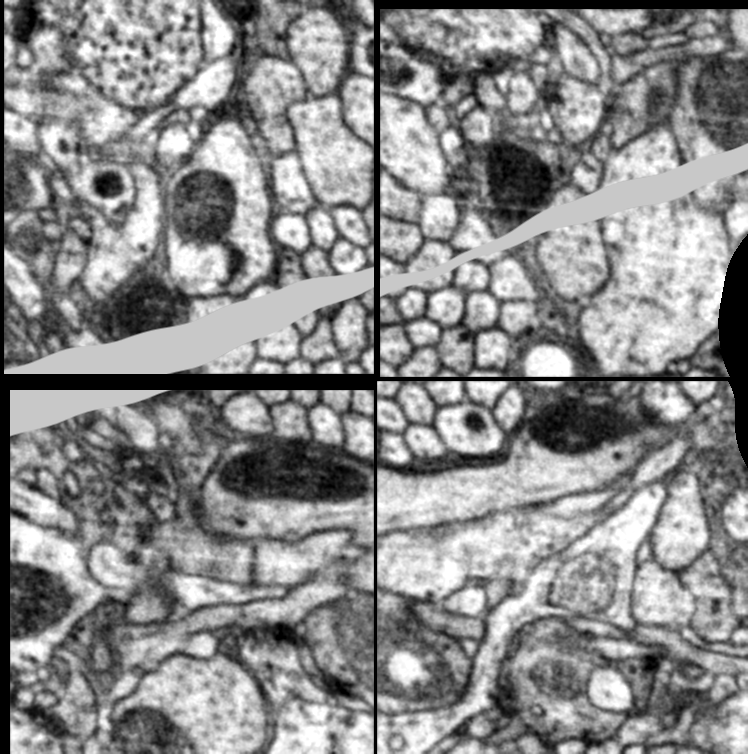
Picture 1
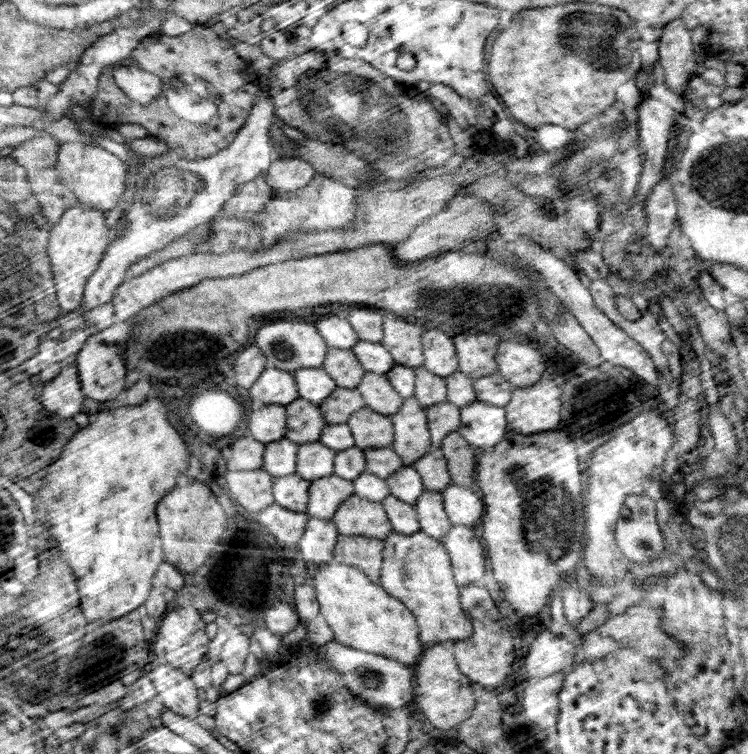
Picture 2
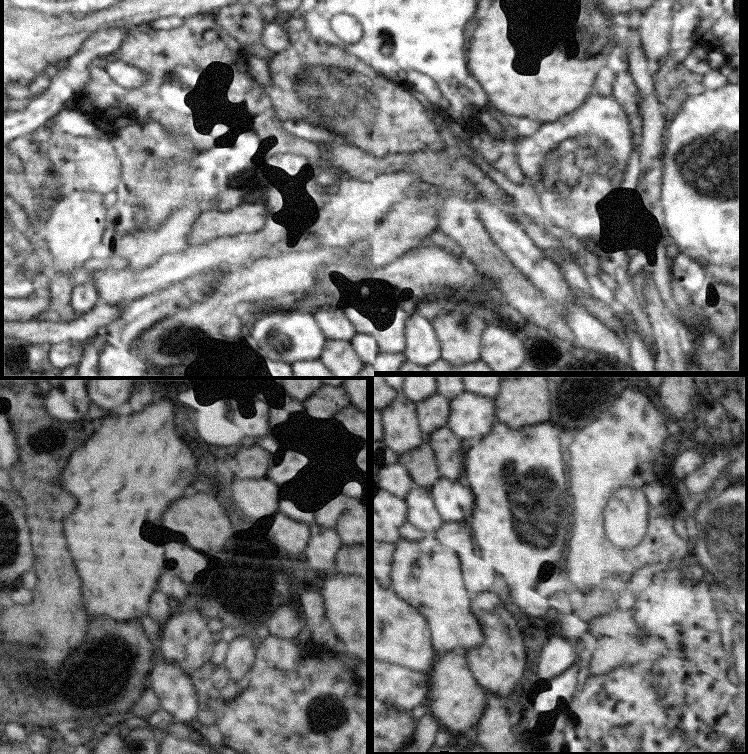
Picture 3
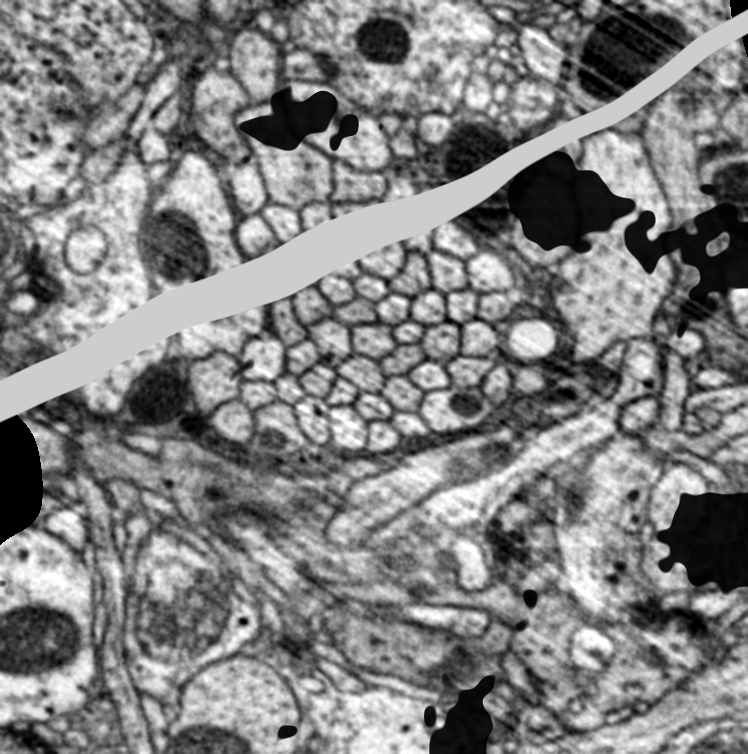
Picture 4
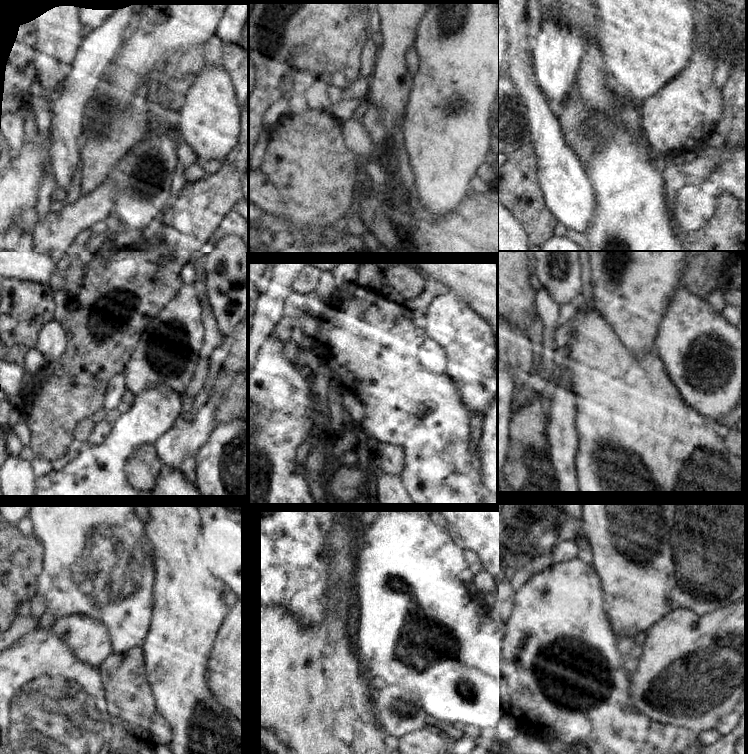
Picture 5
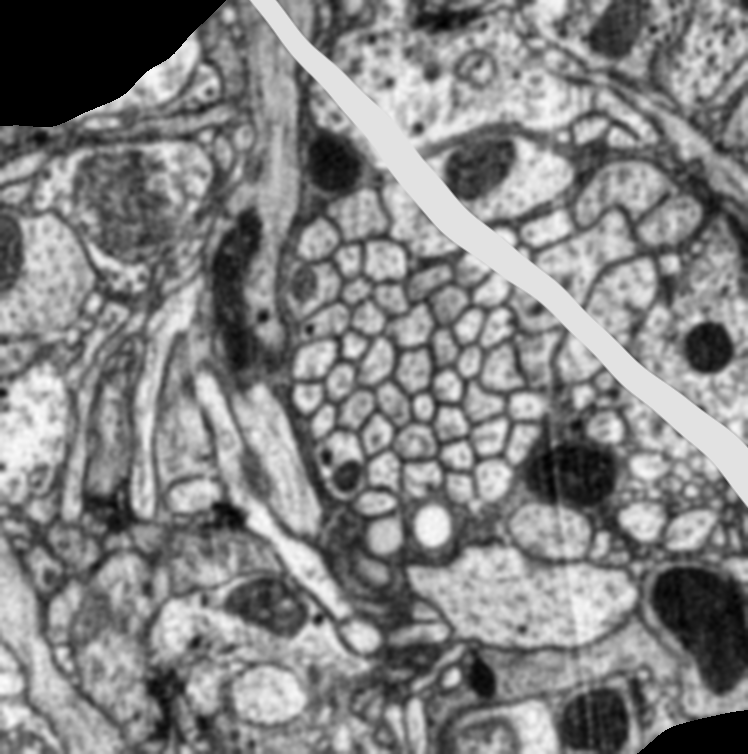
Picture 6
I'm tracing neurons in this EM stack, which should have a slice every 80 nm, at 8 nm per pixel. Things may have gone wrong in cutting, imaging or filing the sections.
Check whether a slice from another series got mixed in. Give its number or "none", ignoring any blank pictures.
5

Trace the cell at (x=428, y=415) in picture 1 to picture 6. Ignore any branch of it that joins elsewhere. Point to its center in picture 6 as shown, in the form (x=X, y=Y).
(x=352, y=413)

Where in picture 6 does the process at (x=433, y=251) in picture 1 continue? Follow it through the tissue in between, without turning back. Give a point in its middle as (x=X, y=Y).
(x=479, y=404)

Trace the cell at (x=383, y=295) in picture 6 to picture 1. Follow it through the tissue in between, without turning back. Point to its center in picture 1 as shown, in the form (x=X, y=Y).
(x=317, y=345)

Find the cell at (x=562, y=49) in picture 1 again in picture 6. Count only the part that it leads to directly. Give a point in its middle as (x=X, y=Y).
(x=685, y=532)

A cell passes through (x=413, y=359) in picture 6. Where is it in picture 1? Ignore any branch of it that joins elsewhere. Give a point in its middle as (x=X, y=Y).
(x=389, y=343)

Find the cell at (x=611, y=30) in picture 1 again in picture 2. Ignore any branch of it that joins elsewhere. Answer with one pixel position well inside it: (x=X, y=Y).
(x=158, y=740)

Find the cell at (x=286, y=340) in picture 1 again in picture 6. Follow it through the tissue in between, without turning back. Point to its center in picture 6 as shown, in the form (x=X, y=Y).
(x=384, y=260)

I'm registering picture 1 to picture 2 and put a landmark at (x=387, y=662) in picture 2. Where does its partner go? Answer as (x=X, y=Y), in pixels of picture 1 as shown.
(x=366, y=73)

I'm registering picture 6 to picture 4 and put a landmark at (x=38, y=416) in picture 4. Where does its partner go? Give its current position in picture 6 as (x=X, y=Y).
(x=324, y=29)

